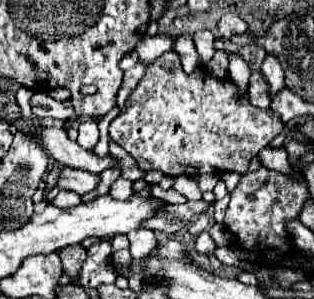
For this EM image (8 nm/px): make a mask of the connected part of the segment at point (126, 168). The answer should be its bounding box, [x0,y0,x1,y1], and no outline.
[110,139,146,181]

